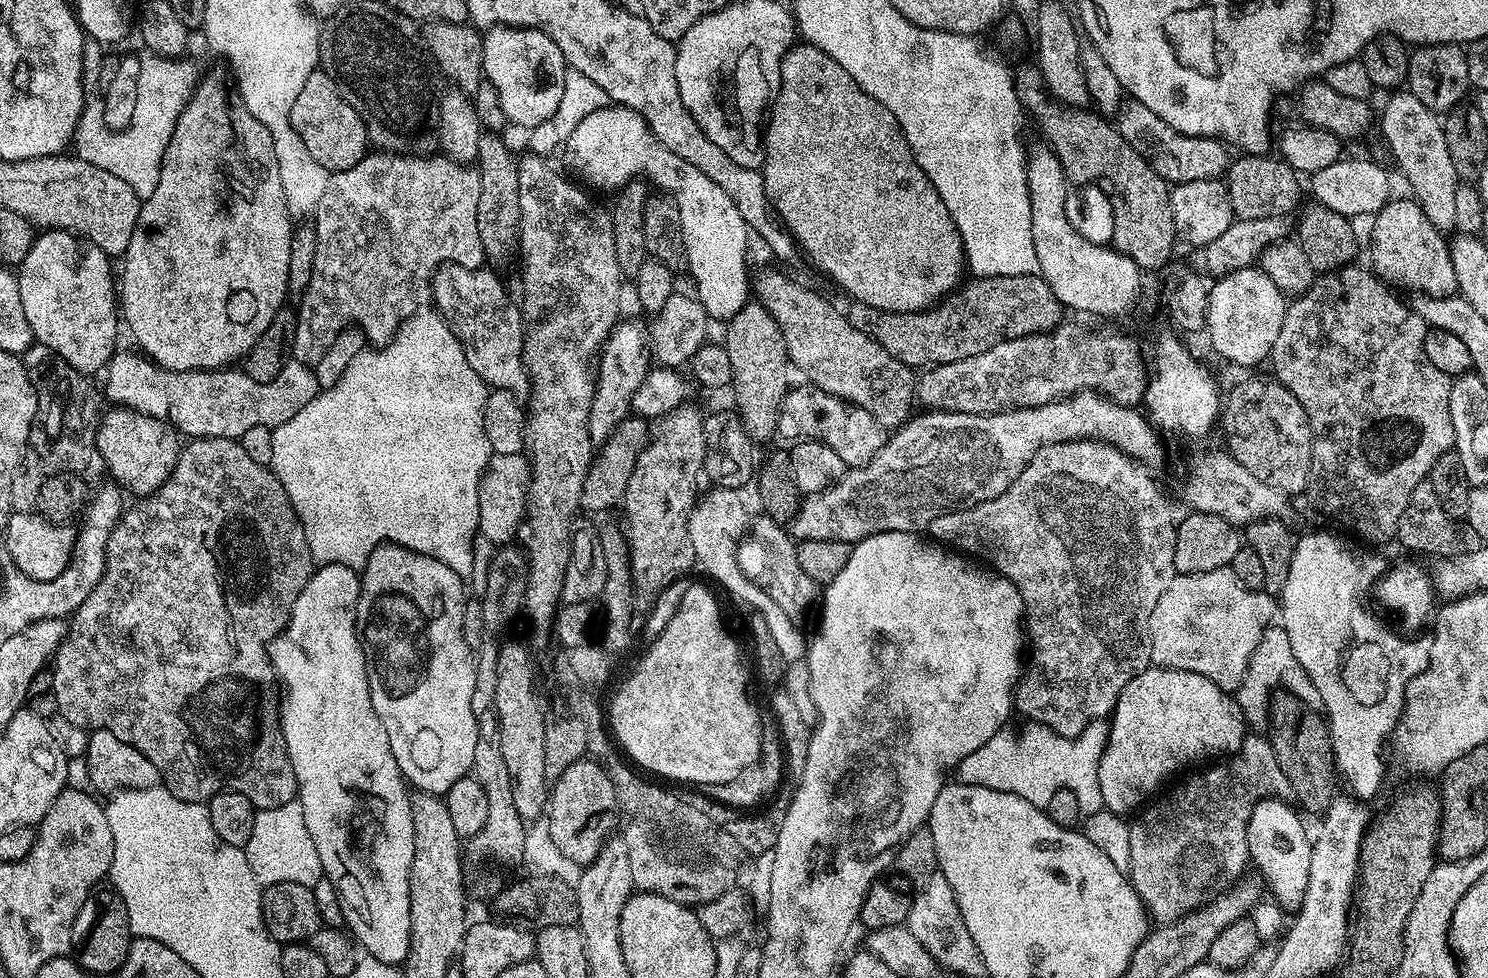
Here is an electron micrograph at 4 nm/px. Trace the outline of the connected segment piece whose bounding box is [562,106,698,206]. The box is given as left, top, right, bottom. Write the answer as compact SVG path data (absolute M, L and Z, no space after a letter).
M609 106L588 114L586 118L582 118L582 122L578 122L578 126L574 126L574 134L570 134L570 138L562 146L563 152L563 167L573 177L581 176L576 178L583 181L589 189L619 190L630 178L645 176L653 185L656 183L660 187L657 189L661 193L675 196L681 206L686 206L692 200L692 180L698 174L696 168L690 166L686 158L678 158L674 150L666 150L666 146L662 146L662 142L654 138L644 118L629 108Z

